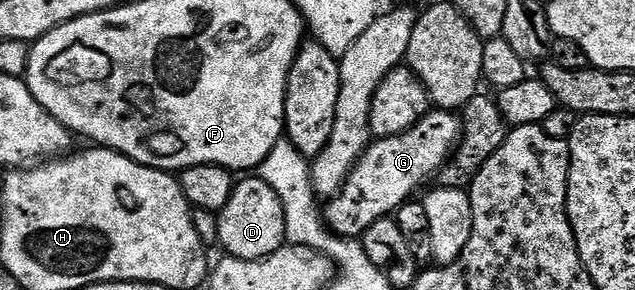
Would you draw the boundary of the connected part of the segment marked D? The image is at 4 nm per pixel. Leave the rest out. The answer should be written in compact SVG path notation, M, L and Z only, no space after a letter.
M242 177L235 182L234 188L232 189L228 201L224 205L221 211L217 212L216 218L218 220L218 240L217 246L222 246L227 256L231 259L243 259L244 261L252 261L253 259L263 259L268 257L274 251L279 251L281 247L287 242L286 238L286 218L284 217L284 209L282 208L282 202L280 197L275 191L273 191L261 177L254 177L254 179L246 179L250 177Z

